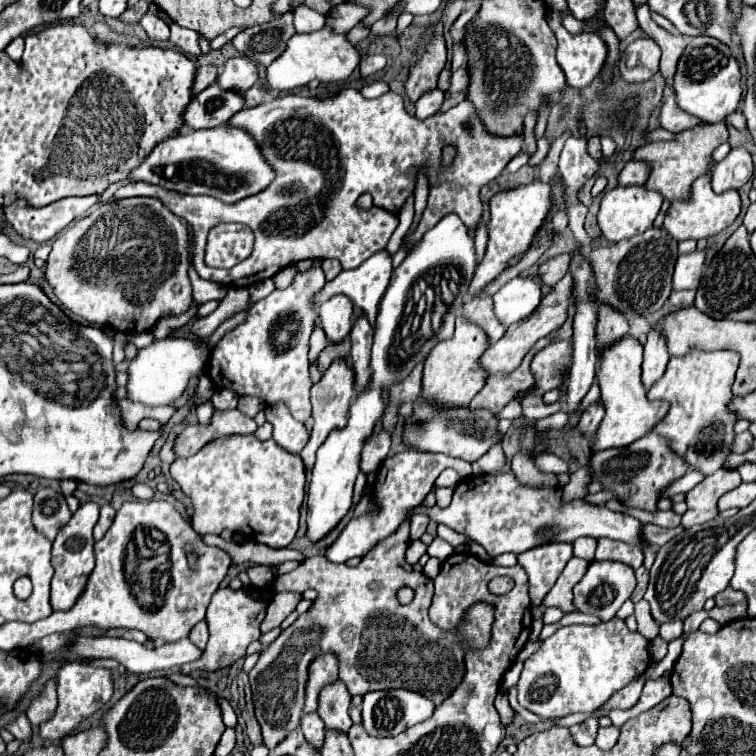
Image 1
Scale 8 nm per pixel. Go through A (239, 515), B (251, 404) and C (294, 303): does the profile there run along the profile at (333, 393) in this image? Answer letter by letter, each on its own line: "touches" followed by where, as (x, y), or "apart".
A: touches (303, 462)
B: apart
C: touches (310, 400)

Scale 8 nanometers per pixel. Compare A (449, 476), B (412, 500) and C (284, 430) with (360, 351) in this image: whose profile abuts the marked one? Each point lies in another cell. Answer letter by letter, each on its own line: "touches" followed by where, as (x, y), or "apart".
A: apart
B: apart
C: apart

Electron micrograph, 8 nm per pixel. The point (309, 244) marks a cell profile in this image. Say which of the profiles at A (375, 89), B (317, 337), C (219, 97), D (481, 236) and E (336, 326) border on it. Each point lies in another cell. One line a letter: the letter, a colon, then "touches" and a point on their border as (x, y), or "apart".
A: touches (374, 98)
B: apart
C: touches (232, 116)
D: touches (477, 226)
E: apart

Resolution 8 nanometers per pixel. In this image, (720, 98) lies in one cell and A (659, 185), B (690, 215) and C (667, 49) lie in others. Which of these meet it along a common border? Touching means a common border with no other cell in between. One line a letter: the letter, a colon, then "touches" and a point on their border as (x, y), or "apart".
A: touches (714, 122)
B: apart
C: touches (676, 64)

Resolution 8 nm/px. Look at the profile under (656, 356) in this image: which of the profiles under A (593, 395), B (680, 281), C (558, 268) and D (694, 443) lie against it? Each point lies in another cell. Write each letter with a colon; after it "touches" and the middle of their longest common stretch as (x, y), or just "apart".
A: apart
B: apart
C: apart
D: touches (662, 375)

